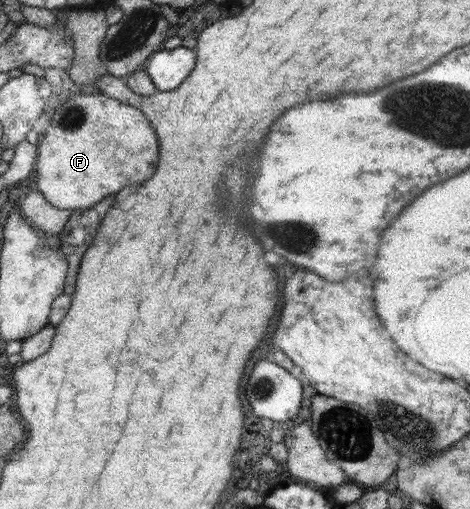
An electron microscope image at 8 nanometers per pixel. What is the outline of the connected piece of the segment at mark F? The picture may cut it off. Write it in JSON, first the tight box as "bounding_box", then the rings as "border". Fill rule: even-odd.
{"bounding_box":[37,93,161,209],"border":[[[102,93],[72,95],[55,110],[45,131],[44,137],[37,144],[37,190],[57,209],[90,209],[106,196],[130,184],[142,184],[154,174],[158,164],[158,150],[161,145],[158,144],[157,132],[152,128],[152,123],[146,120],[140,108],[121,103]]]}

